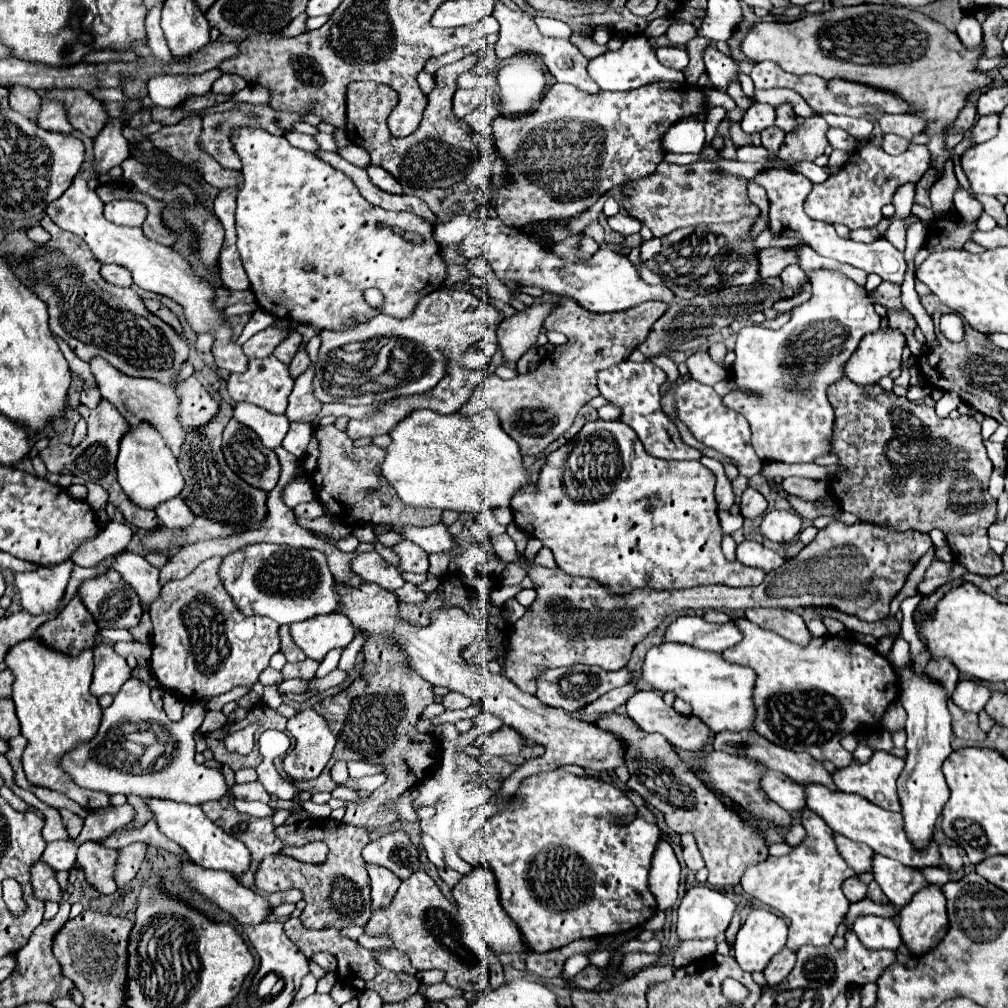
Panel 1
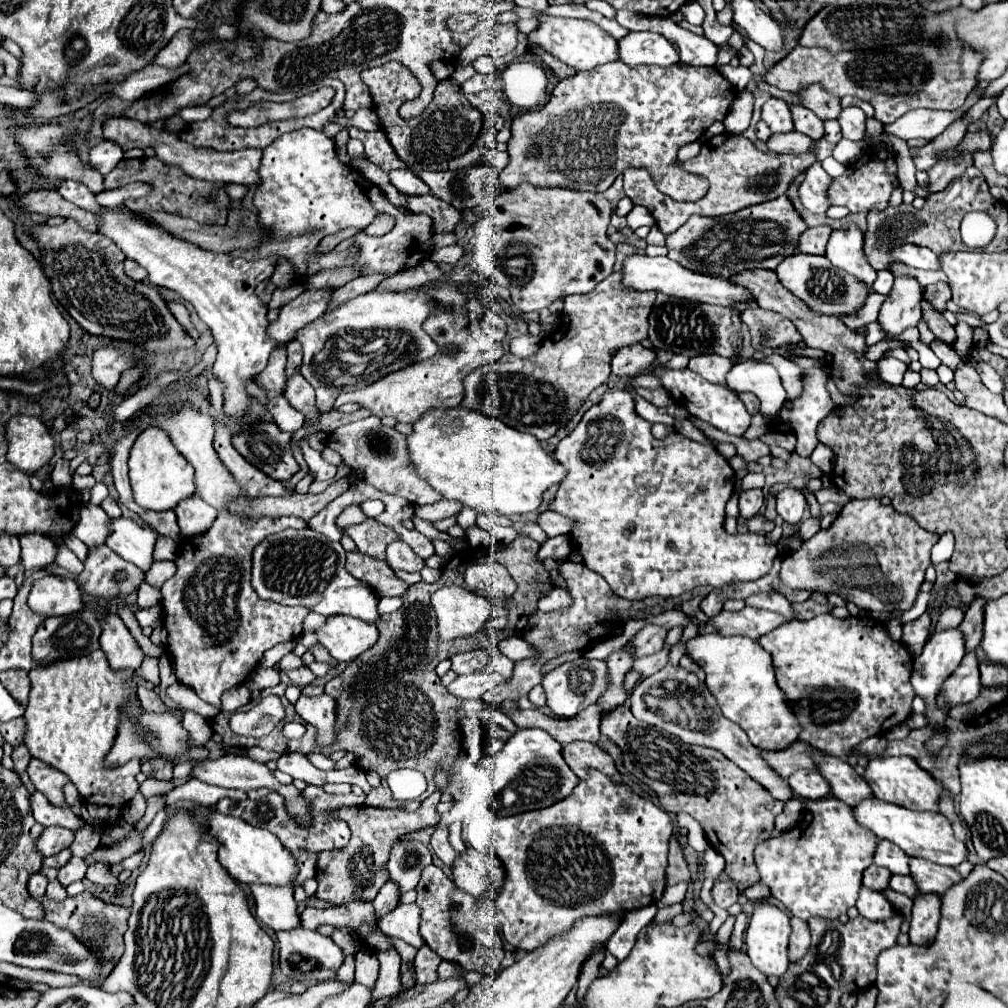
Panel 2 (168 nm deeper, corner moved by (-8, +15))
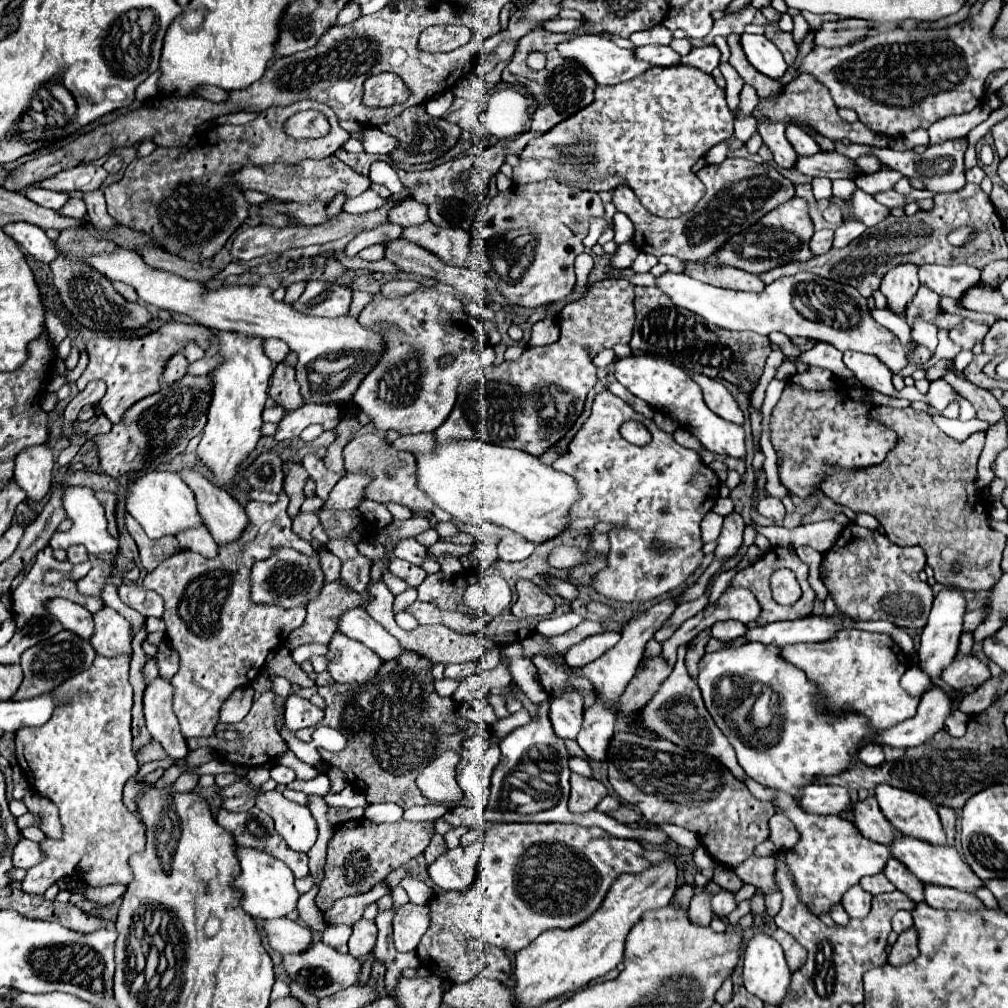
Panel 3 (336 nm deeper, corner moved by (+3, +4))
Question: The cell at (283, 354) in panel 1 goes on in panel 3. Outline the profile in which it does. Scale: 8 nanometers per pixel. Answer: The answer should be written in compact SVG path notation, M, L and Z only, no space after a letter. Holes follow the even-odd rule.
M278 364L274 370L274 376L270 380L270 390L268 394L280 402L280 406L288 406L288 410L300 408L304 402L300 398L298 384L294 380L294 368L288 364Z

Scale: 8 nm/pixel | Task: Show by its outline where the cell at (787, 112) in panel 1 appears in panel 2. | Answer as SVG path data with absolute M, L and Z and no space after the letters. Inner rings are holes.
M791 105L791 113L793 113L795 129L799 133L809 135L811 139L823 137L823 121L815 113L809 113L809 109L801 109L799 105Z

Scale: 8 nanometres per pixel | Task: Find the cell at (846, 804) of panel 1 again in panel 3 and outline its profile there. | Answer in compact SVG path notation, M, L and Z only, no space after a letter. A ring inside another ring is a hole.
M898 834L894 838L894 842L888 844L892 858L898 858L918 880L926 882L926 884L940 884L940 886L952 886L964 892L972 892L974 888L982 886L982 880L970 870L970 866L960 858L960 854L956 852L956 848L952 846L942 846L938 848L938 844L926 844L926 840L918 840L906 834Z

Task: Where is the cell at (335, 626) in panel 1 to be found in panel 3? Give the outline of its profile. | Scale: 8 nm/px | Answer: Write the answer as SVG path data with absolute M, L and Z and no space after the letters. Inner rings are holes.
M340 632L332 636L328 644L328 654L324 658L328 660L328 672L340 684L370 682L378 666L382 664L376 652L370 652L370 648L358 644L356 640L350 640L348 636L342 636Z

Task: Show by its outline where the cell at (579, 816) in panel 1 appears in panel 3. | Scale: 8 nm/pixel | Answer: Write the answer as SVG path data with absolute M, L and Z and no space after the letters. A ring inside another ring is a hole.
M492 824L490 828L486 828L484 838L482 838L484 850L482 856L478 860L478 872L476 872L476 880L474 884L466 890L466 892L458 892L460 894L460 902L454 904L454 924L462 930L462 916L466 920L466 928L470 928L470 936L480 936L480 940L486 940L498 948L502 948L504 952L520 952L522 948L526 948L528 944L532 944L542 932L552 930L552 928L574 928L576 924L584 922L592 912L596 912L602 904L602 900L606 898L612 882L622 876L622 874L642 874L644 868L650 868L652 864L644 858L644 846L638 840L626 840L626 838L616 838L612 834L608 834L606 830L598 828L598 826L578 826L578 824Z

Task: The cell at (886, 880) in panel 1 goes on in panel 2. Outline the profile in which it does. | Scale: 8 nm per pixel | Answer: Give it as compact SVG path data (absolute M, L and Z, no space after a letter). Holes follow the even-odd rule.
M911 857L909 867L911 867L911 877L915 879L921 893L943 895L947 889L951 889L953 885L963 881L963 877L957 873L957 869L949 869L949 867L933 863L933 861Z

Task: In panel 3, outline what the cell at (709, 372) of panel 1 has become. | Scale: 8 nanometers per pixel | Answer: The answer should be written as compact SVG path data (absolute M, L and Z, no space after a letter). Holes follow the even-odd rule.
M692 374L696 384L702 388L704 402L708 404L710 410L714 410L718 416L734 422L734 424L744 424L744 414L738 408L738 402L732 398L732 394L724 388L720 380L708 378L704 374Z

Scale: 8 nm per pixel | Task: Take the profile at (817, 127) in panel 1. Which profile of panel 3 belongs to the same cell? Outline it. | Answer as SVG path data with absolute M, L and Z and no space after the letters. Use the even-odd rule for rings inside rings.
M726 158L722 164L708 164L696 176L704 182L706 194L694 210L678 218L660 218L642 208L640 200L630 192L630 186L618 186L612 196L612 204L634 222L634 246L640 252L654 256L672 254L682 260L698 260L714 254L732 234L738 234L758 222L764 214L776 206L794 198L794 184L784 178L774 166L758 164L748 158Z

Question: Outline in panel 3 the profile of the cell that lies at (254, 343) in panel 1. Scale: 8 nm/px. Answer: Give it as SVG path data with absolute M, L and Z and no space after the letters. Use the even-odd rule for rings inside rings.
M308 280L304 294L292 302L294 310L302 310L312 316L342 316L352 302L352 290L348 286L328 284L322 280Z

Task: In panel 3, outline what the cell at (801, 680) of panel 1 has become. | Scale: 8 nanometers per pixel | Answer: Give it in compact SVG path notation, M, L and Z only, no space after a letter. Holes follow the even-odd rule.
M844 628L826 644L782 646L780 656L806 672L808 680L818 688L818 706L832 716L840 716L842 710L844 714L854 712L864 716L872 730L886 730L916 714L920 698L906 694L898 682L906 672L906 656L888 634Z

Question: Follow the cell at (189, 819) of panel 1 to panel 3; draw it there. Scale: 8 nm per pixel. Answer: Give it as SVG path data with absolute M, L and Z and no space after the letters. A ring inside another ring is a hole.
M236 844L236 858L240 862L240 874L234 876L232 888L240 894L242 910L254 918L280 918L296 908L298 892L294 888L294 874L278 858L258 852L254 848L242 848Z

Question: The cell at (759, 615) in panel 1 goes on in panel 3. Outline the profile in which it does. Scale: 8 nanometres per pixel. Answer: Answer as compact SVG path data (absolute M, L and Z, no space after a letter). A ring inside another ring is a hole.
M732 588L726 590L714 606L704 608L694 618L686 620L666 642L662 642L662 658L674 666L676 664L676 652L682 644L688 644L700 630L710 628L714 622L720 620L738 620L738 622L754 622L760 616L760 604L752 596L752 592L744 588Z

